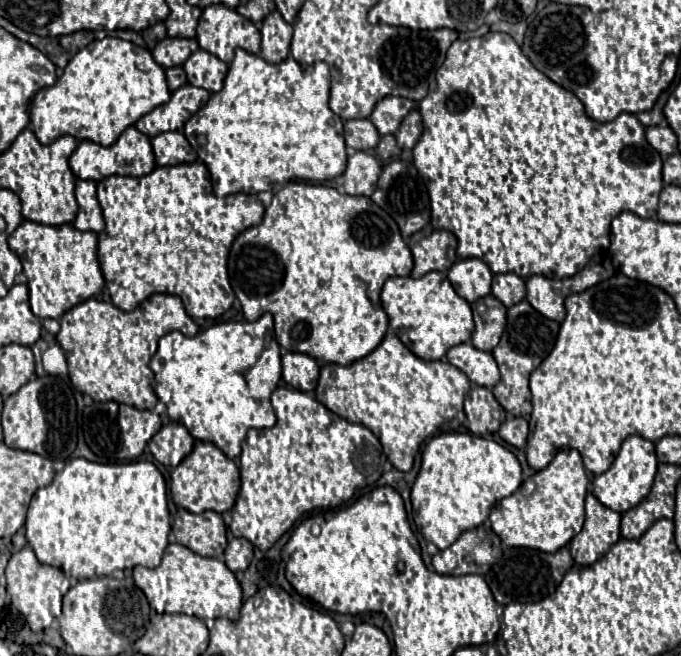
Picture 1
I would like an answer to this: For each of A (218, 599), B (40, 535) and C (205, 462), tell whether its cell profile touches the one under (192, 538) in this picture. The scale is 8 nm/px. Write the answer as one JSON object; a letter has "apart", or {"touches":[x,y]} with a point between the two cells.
{"A":{"touches":[197,553]},"B":{"touches":[170,526]},"C":{"touches":[202,511]}}

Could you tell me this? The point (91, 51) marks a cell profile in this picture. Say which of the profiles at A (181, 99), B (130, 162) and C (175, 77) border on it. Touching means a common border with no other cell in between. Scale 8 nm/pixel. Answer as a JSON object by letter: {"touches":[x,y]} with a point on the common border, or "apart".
{"A":{"touches":[154,107]},"B":{"touches":[108,145]},"C":{"touches":[166,80]}}

